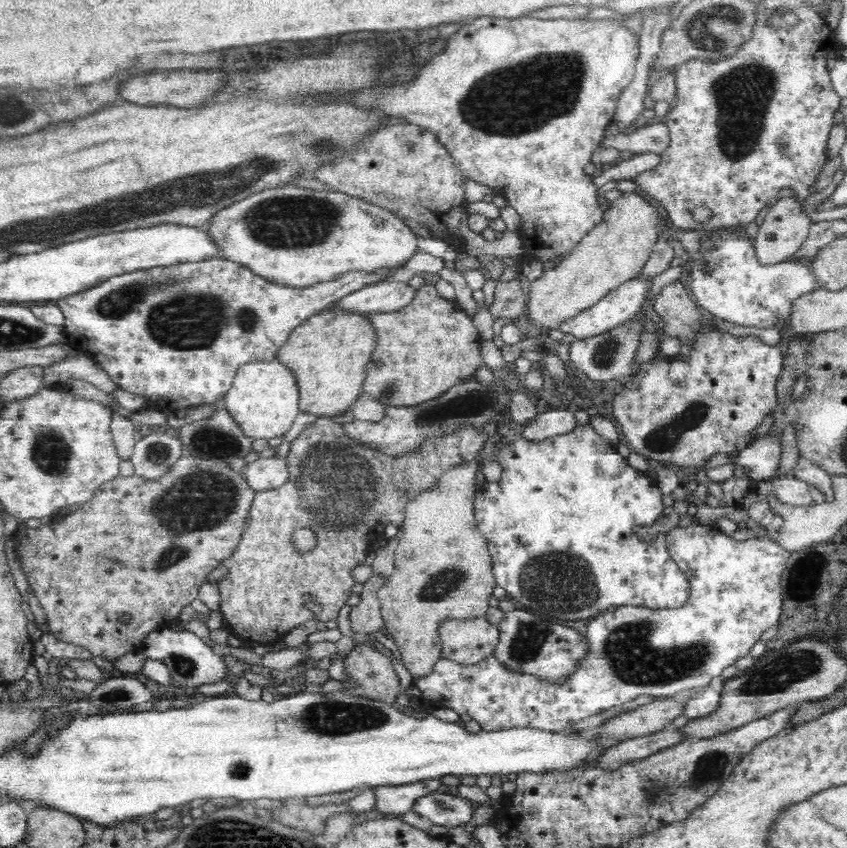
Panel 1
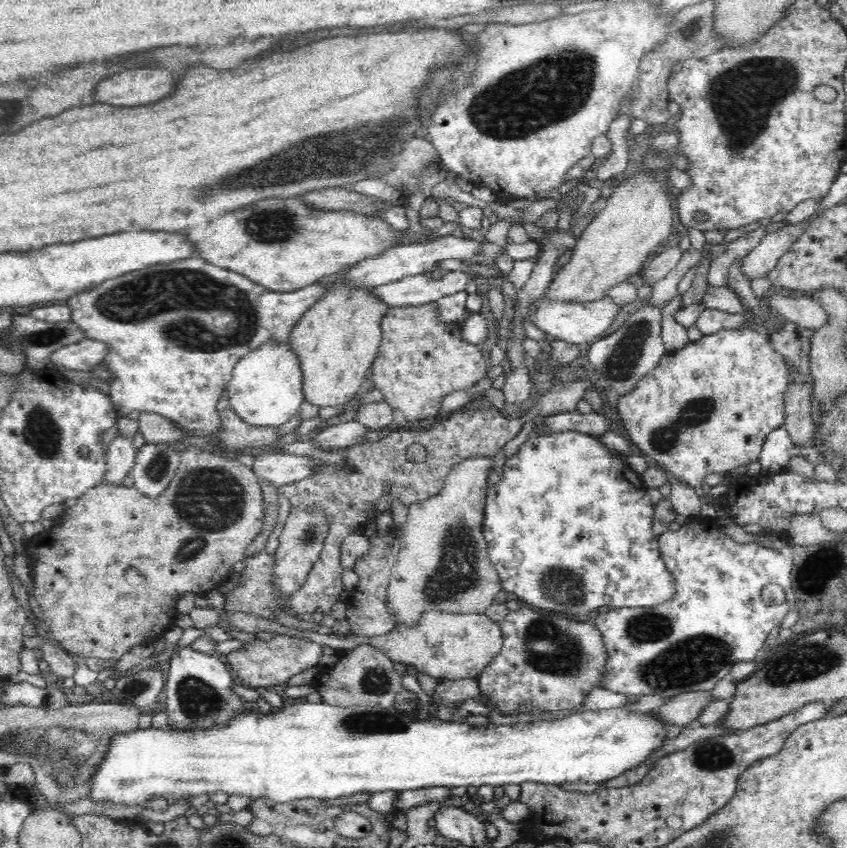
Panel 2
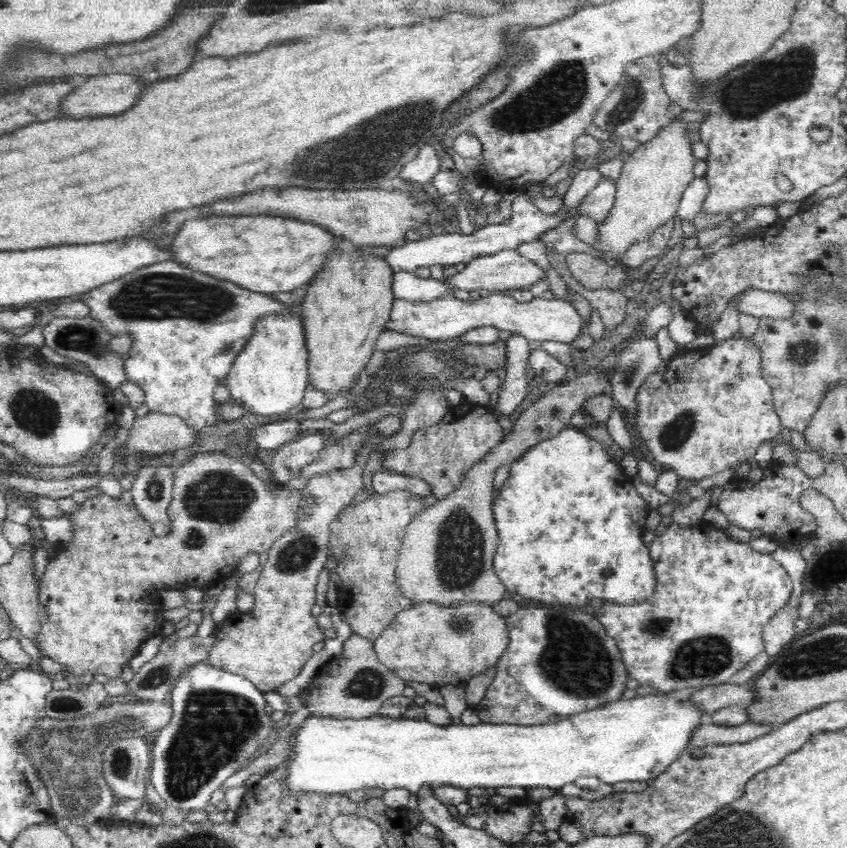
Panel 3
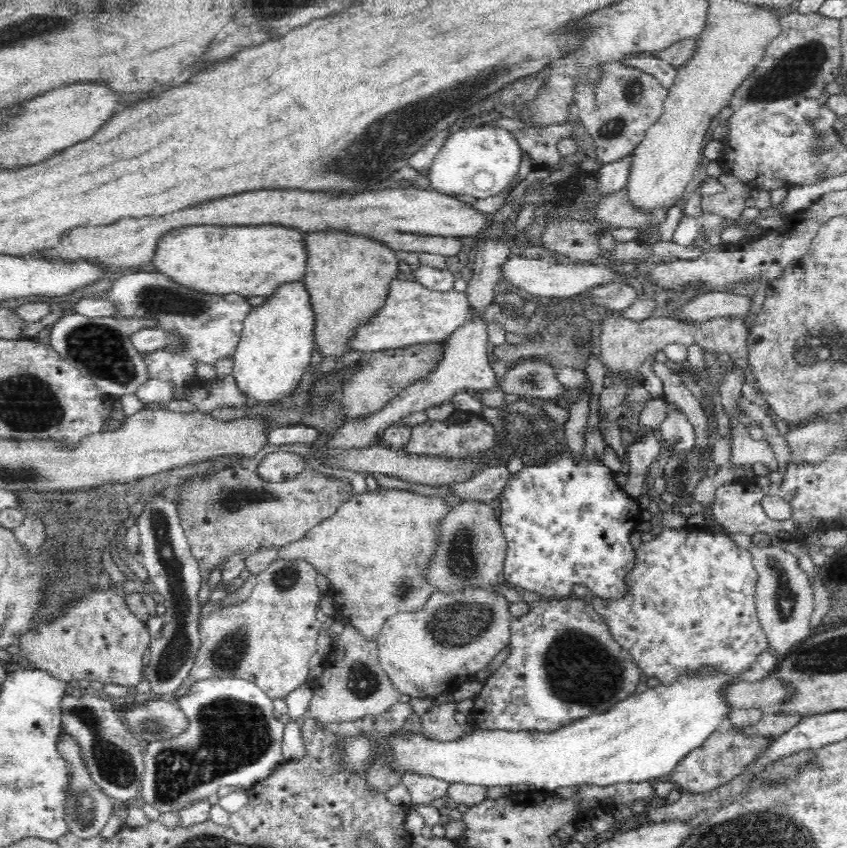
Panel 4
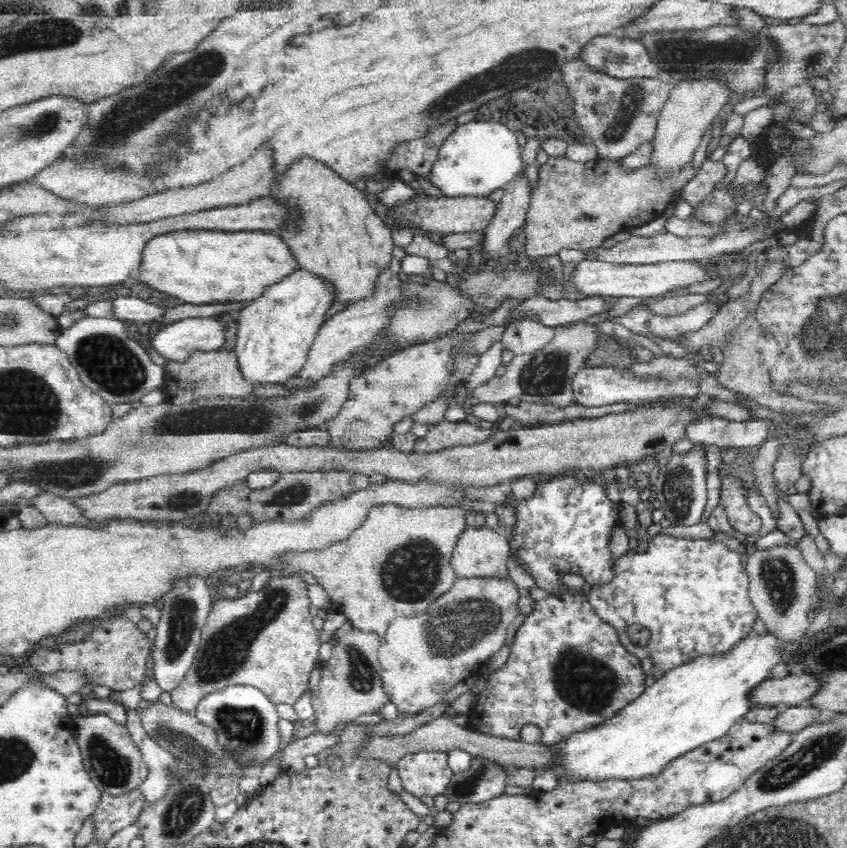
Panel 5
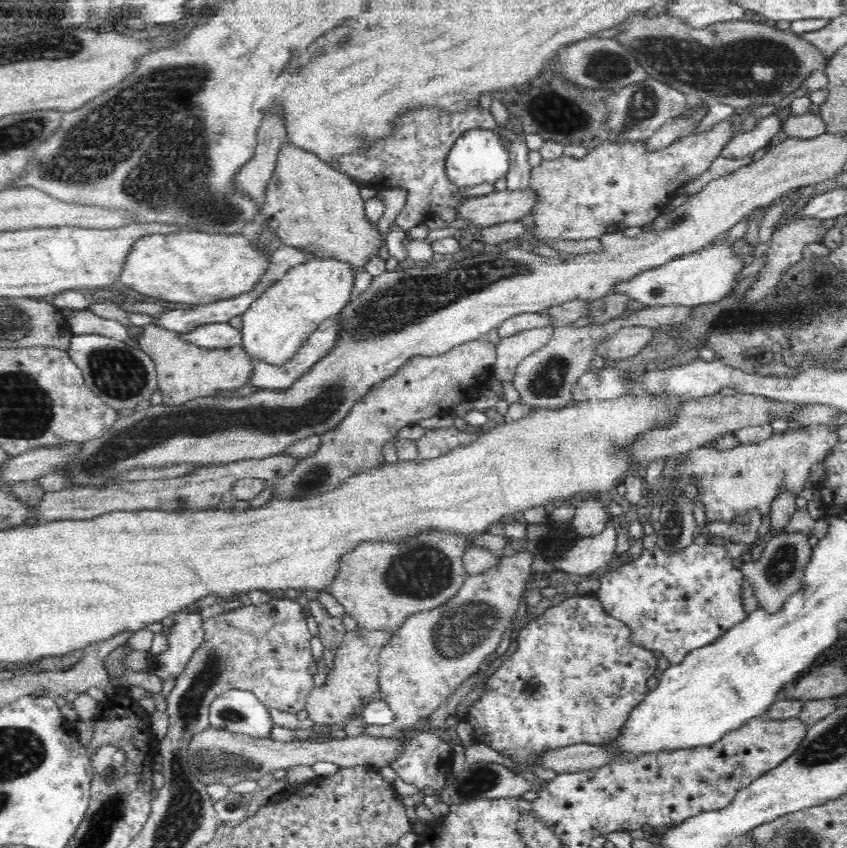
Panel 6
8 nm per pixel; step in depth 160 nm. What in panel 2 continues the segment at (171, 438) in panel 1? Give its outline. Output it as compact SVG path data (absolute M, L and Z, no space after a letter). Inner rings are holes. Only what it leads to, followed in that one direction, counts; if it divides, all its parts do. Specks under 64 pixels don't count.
M144 443L138 450L135 463L129 472L134 479L134 488L156 500L169 488L180 466L180 450L169 444Z

